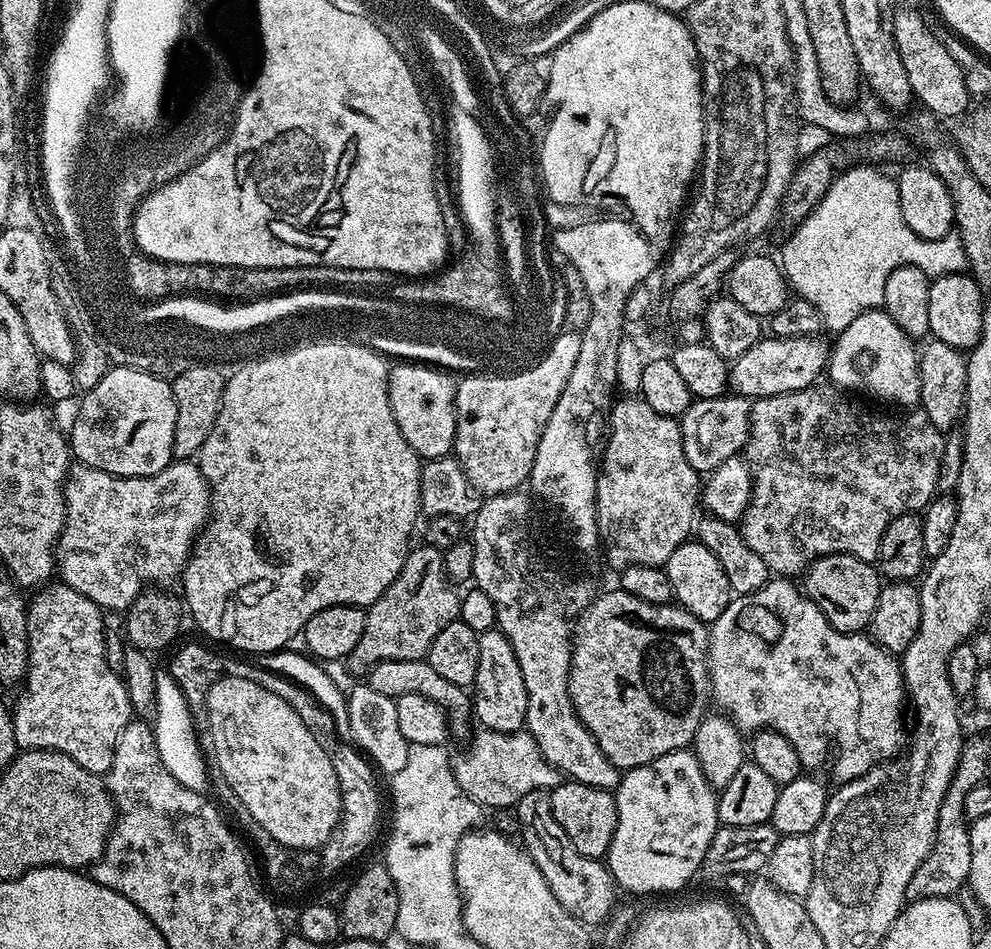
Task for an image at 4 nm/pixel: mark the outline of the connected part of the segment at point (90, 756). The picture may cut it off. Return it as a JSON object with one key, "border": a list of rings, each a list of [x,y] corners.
{"border":[[[63,582],[49,583],[47,586],[41,587],[33,596],[36,597],[33,600],[31,597],[28,604],[28,675],[24,677],[24,683],[19,689],[19,692],[21,691],[20,697],[17,698],[16,704],[14,700],[12,708],[14,738],[18,738],[18,746],[21,750],[47,748],[50,752],[61,752],[74,758],[74,762],[78,762],[78,766],[82,766],[86,770],[97,774],[106,774],[114,762],[114,746],[118,742],[118,734],[122,734],[128,721],[133,719],[134,712],[132,712],[132,700],[128,697],[128,688],[123,684],[125,681],[122,679],[121,673],[106,662],[106,654],[104,653],[105,613],[94,602],[90,602],[90,598],[78,594],[78,590],[74,590],[69,584]]]}

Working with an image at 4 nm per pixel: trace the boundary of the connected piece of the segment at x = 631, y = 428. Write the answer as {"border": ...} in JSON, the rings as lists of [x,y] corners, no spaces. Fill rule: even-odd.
{"border":[[[628,394],[622,399],[625,400],[617,399],[613,403],[606,417],[610,427],[602,444],[596,473],[596,529],[600,531],[602,553],[616,570],[634,564],[659,568],[667,565],[670,554],[693,535],[702,476],[686,460],[679,419],[658,414],[658,410],[639,395]]]}

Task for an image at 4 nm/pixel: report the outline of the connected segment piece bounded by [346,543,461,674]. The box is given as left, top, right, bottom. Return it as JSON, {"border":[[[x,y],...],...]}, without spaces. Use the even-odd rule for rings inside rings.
{"border":[[[421,543],[420,548],[413,547],[404,560],[398,578],[386,589],[373,604],[366,615],[366,630],[346,658],[346,665],[352,672],[367,673],[369,667],[383,660],[419,660],[427,657],[432,640],[442,634],[442,630],[451,620],[460,614],[461,593],[456,592],[457,585],[448,579],[444,569],[444,554],[434,546]]]}

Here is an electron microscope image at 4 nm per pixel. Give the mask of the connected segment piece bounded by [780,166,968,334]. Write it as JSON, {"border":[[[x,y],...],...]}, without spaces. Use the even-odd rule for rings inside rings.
{"border":[[[853,166],[841,171],[807,218],[793,229],[794,234],[785,244],[780,257],[781,268],[793,293],[799,299],[817,306],[821,325],[836,334],[850,326],[858,314],[883,305],[886,278],[890,278],[895,268],[909,264],[925,272],[928,277],[935,278],[964,272],[968,267],[966,250],[962,246],[959,232],[951,230],[937,240],[924,240],[910,230],[899,209],[897,181],[880,172],[883,171],[876,166]]]}

